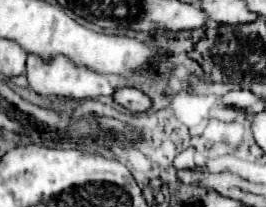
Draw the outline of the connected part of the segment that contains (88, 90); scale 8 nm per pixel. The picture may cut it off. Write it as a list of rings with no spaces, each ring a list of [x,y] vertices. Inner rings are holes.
[[[39,56],[27,58],[27,80],[39,96],[65,96],[73,100],[111,96],[113,88],[105,76],[95,76],[87,68],[75,68],[71,60],[55,56],[51,66]]]

